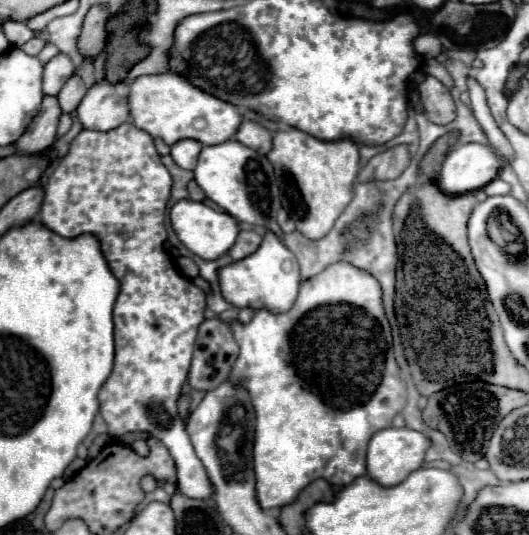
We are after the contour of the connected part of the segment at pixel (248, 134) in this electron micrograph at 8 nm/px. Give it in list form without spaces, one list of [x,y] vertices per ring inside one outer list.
[[[250,120],[242,122],[242,126],[238,128],[234,138],[238,142],[254,148],[256,152],[262,152],[262,154],[270,152],[270,148],[272,148],[272,132],[268,132],[264,126],[250,122]]]

